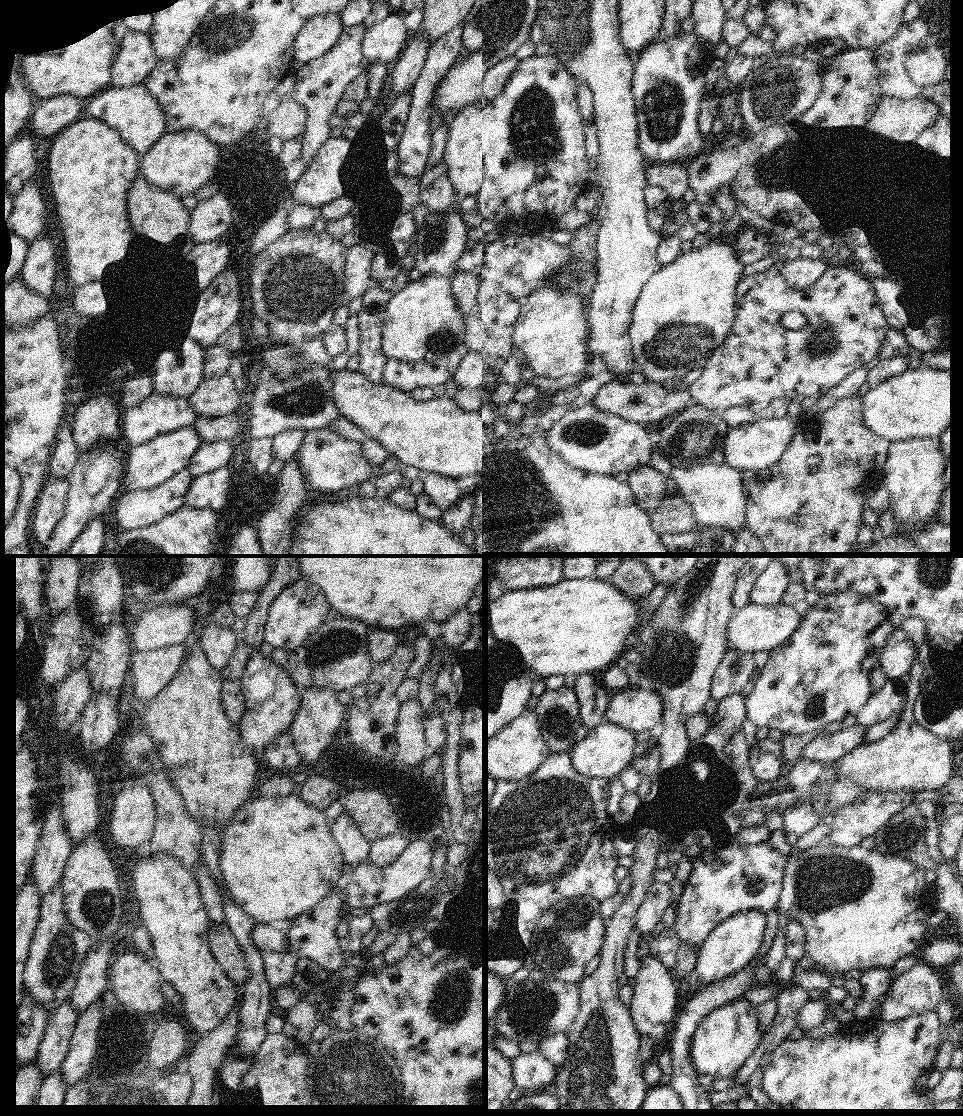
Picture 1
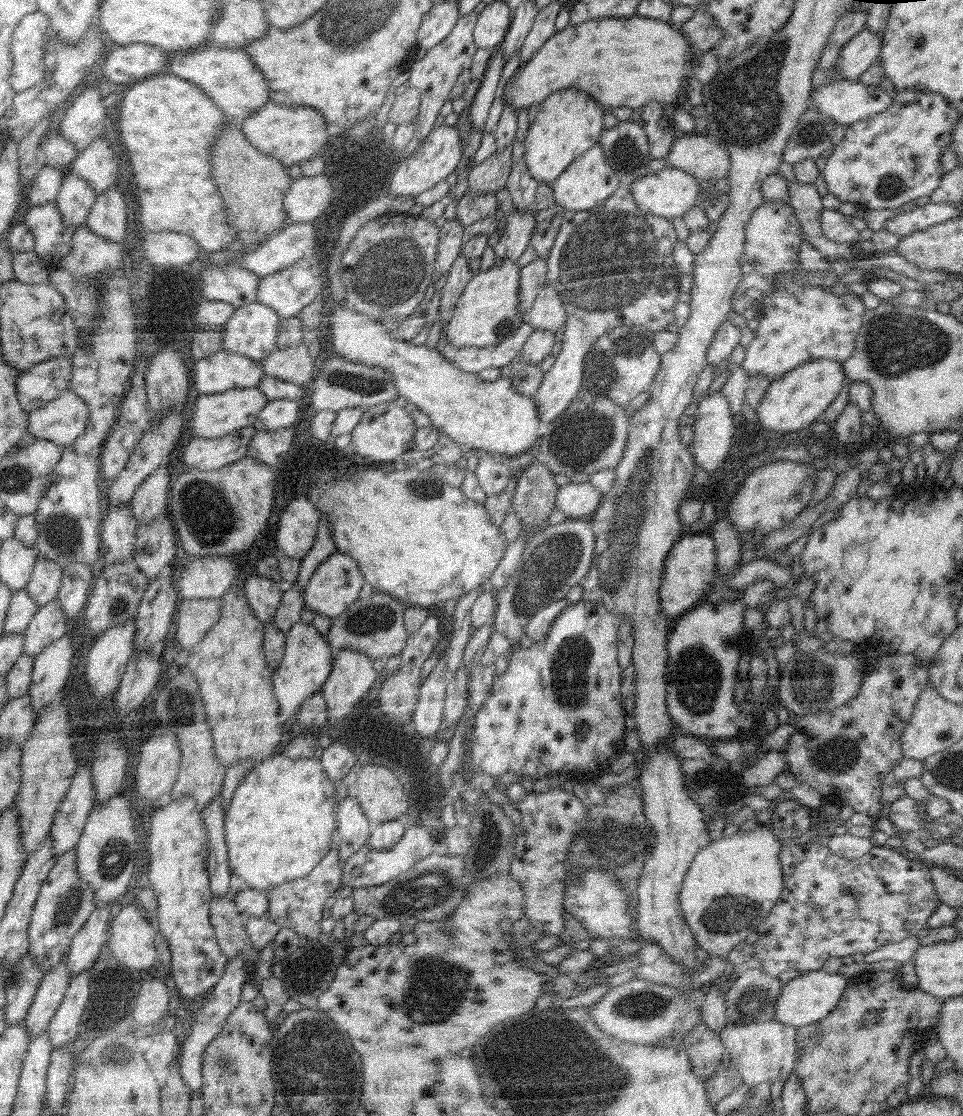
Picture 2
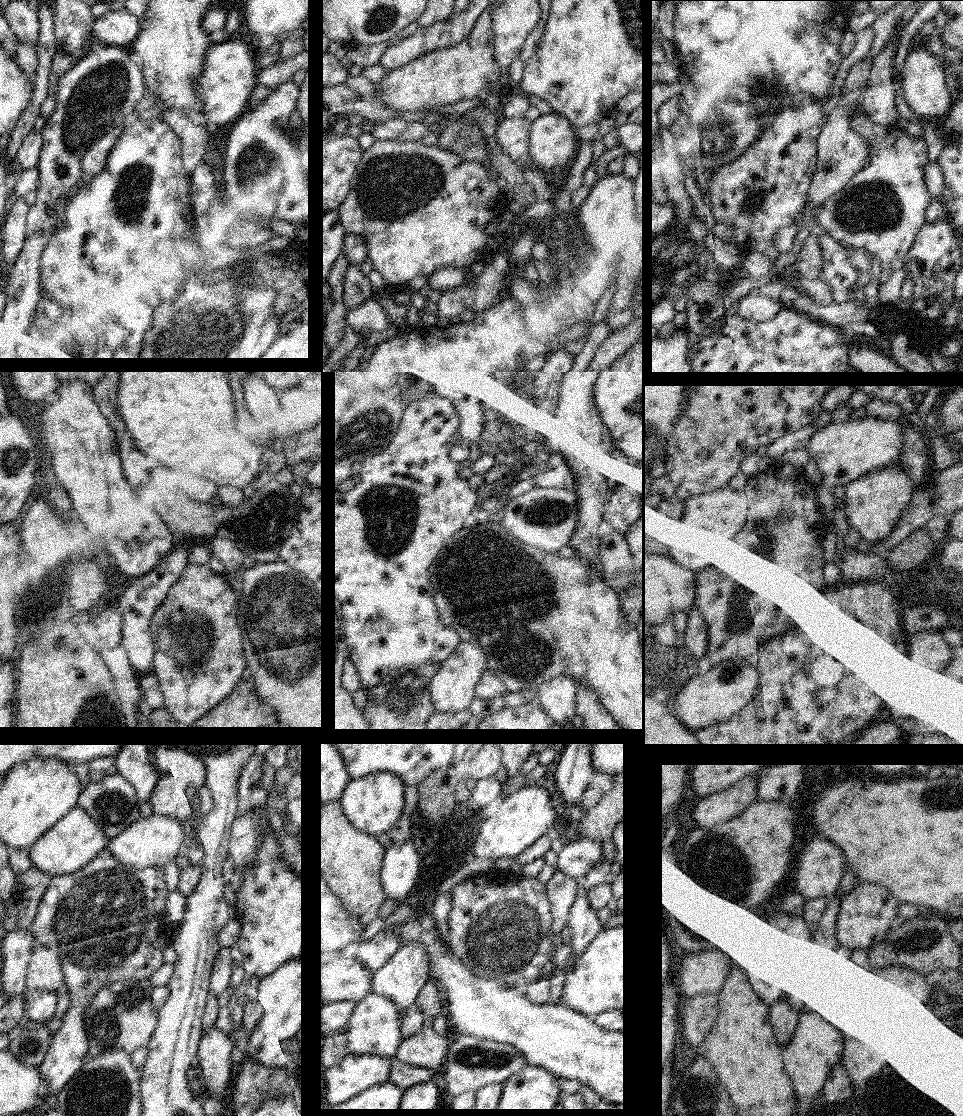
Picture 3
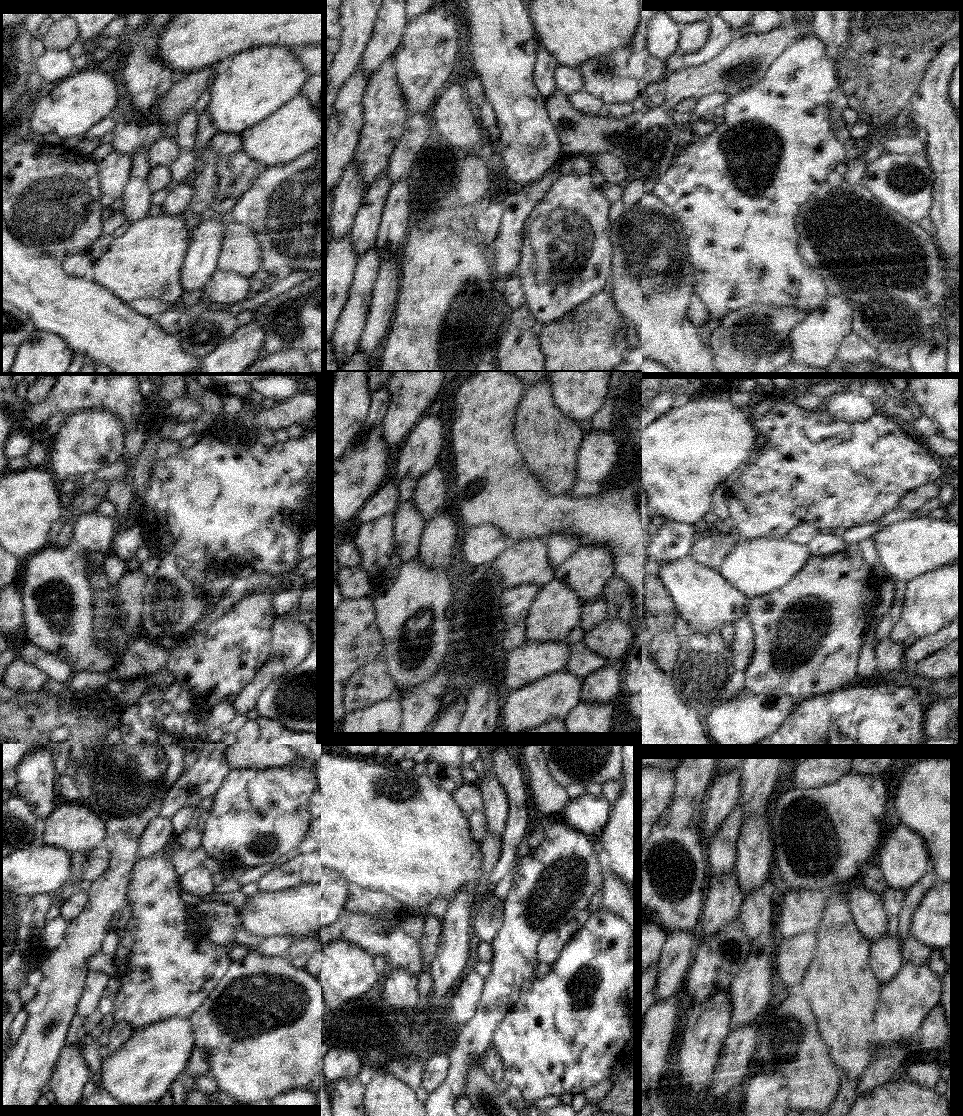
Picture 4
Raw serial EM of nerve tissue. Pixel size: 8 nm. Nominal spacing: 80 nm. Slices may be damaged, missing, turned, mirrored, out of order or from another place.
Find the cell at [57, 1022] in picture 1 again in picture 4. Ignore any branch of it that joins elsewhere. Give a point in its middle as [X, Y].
[368, 218]

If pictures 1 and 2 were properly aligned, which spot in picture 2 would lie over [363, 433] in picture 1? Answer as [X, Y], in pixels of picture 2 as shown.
[425, 413]

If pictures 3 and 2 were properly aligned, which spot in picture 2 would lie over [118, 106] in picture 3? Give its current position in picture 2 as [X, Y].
[567, 578]

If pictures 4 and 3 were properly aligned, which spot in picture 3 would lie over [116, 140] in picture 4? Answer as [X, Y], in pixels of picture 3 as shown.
[554, 857]

